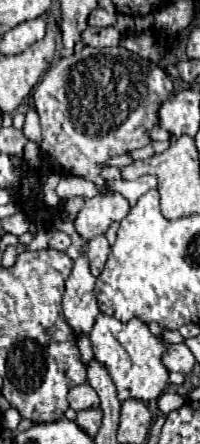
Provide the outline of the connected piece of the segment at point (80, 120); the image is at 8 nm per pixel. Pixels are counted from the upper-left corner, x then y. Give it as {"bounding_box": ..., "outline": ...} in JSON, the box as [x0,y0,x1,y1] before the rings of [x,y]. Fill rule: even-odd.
{"bounding_box":[32,46,172,190],"outline":[[[84,46],[78,54],[72,54],[72,56],[68,56],[68,58],[60,58],[56,64],[52,64],[52,66],[48,68],[48,72],[46,72],[44,78],[42,78],[42,82],[34,88],[34,94],[32,94],[32,98],[34,98],[34,108],[38,110],[38,114],[40,114],[40,124],[42,124],[42,144],[40,144],[40,152],[46,156],[46,164],[48,164],[48,168],[44,168],[44,172],[48,172],[48,170],[62,170],[62,168],[64,168],[66,174],[82,176],[82,178],[94,182],[96,186],[100,186],[102,190],[106,190],[106,182],[100,178],[102,164],[104,164],[108,158],[112,158],[112,156],[126,154],[126,152],[130,152],[130,150],[142,148],[142,146],[146,146],[148,142],[152,142],[152,140],[148,138],[146,130],[152,128],[152,126],[158,122],[156,110],[158,110],[158,106],[160,106],[170,94],[172,94],[172,80],[168,78],[168,74],[164,72],[164,68],[160,68],[158,64],[148,62],[146,58],[140,58],[138,54],[132,54],[132,52],[126,50],[124,46],[116,46],[116,48],[90,48],[90,46]]]}

